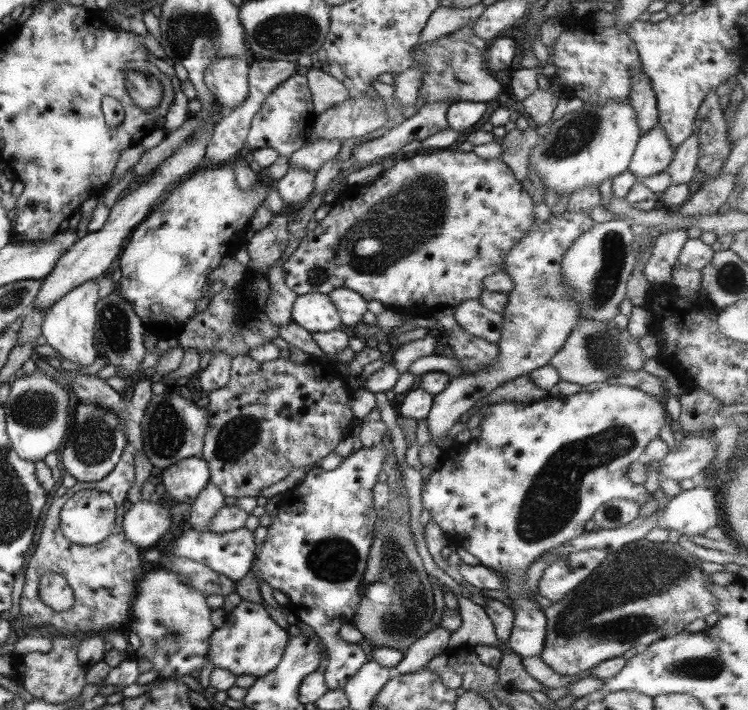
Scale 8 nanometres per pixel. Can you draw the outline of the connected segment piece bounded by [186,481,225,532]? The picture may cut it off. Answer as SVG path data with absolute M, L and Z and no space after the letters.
M211 481L205 484L190 504L190 512L186 518L190 528L199 532L207 531L211 517L225 506L224 497Z

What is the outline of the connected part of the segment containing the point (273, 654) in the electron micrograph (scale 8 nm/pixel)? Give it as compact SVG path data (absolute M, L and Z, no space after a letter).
M241 601L225 616L225 624L213 630L208 643L208 660L214 668L221 668L237 676L262 677L273 671L283 656L289 636L259 604Z

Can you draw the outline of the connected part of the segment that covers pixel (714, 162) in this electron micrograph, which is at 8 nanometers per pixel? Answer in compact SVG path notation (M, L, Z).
M710 90L695 114L691 130L691 137L695 137L699 143L695 171L701 172L705 180L719 173L730 151L726 138L726 121L718 101L714 90Z

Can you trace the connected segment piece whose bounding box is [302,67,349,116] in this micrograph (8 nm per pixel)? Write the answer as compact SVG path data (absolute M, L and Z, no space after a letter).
M313 67L302 71L311 93L315 115L319 116L335 104L348 100L348 90L335 77Z

